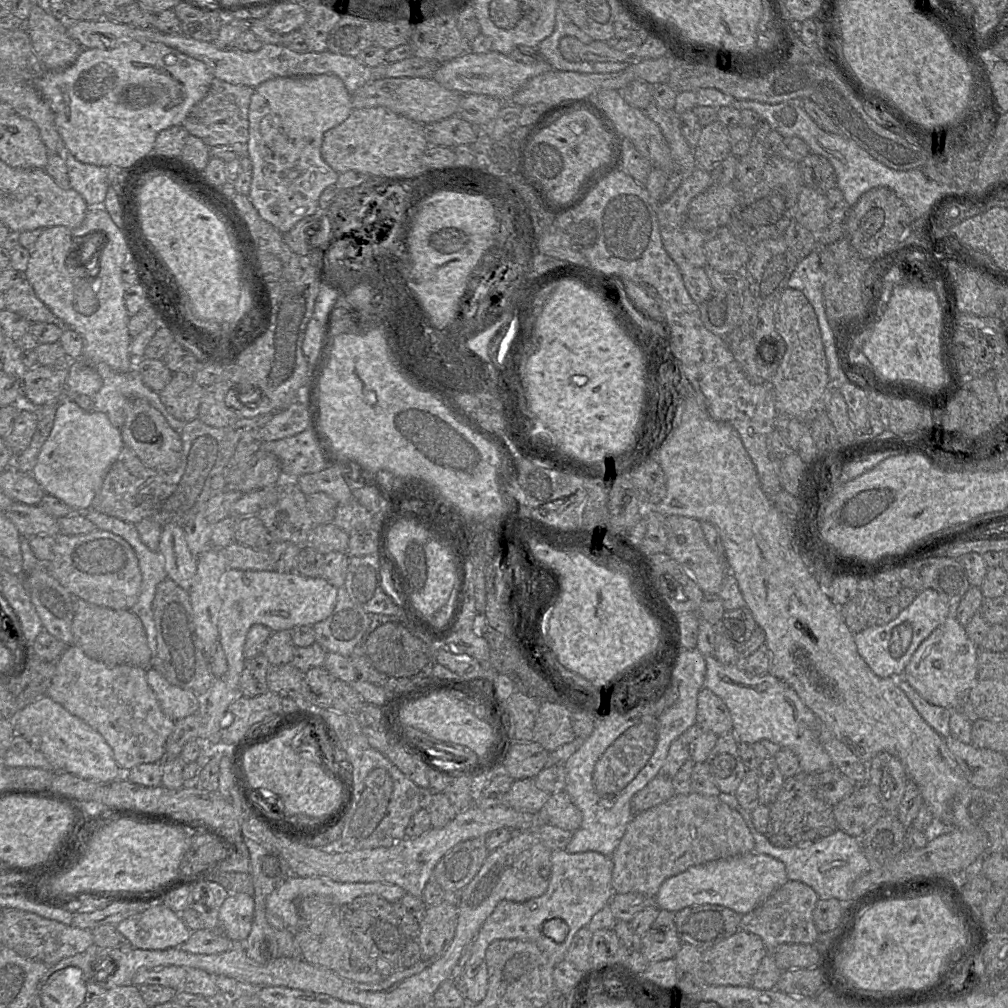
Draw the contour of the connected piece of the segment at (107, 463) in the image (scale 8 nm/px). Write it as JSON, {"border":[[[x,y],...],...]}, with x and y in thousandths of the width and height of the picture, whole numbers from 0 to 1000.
{"border":[[[61,396],[52,427],[31,470],[47,490],[62,496],[73,507],[91,505],[96,487],[123,443],[119,426],[111,422],[104,410],[87,409],[72,396]]]}

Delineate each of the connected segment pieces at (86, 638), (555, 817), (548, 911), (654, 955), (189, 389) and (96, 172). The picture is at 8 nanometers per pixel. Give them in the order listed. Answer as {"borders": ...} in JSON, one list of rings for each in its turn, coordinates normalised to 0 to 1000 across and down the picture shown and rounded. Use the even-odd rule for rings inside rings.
{"borders":[[[[72,592],[73,612],[71,616],[72,638],[89,653],[107,661],[128,659],[147,664],[150,662],[150,645],[138,612],[130,605],[114,605]]],[[[559,785],[546,789],[539,801],[539,814],[569,825],[576,818],[577,807]]],[[[549,843],[547,846],[548,864],[542,885],[521,895],[497,894],[482,912],[468,935],[468,946],[461,957],[461,991],[466,995],[477,994],[484,982],[484,962],[482,942],[492,933],[521,933],[531,936],[542,945],[550,956],[561,952],[563,941],[571,926],[582,919],[587,910],[605,896],[607,881],[608,854],[606,849],[583,844],[563,846]],[[548,911],[557,911],[564,919],[564,925],[558,936],[551,936],[539,926],[539,917]]],[[[655,903],[644,924],[636,929],[636,942],[642,954],[669,951],[677,938],[669,918],[669,905]]],[[[183,369],[173,370],[169,379],[158,389],[166,407],[176,416],[188,419],[196,415],[201,384]]],[[[69,153],[65,165],[70,188],[81,194],[88,206],[100,205],[108,187],[106,167],[80,162]]]]}

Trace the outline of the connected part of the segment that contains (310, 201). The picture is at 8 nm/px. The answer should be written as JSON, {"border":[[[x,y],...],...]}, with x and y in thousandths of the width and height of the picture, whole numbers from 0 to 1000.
{"border":[[[316,73],[296,76],[274,76],[252,88],[246,109],[247,138],[245,155],[250,161],[250,181],[246,196],[258,215],[280,232],[298,218],[315,211],[319,190],[331,185],[336,173],[318,155],[322,131],[339,123],[349,111],[349,95],[333,74]]]}

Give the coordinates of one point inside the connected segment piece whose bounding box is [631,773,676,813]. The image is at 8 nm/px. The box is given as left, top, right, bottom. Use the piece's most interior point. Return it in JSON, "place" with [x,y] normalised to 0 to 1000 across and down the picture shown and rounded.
{"place":[655,783]}

